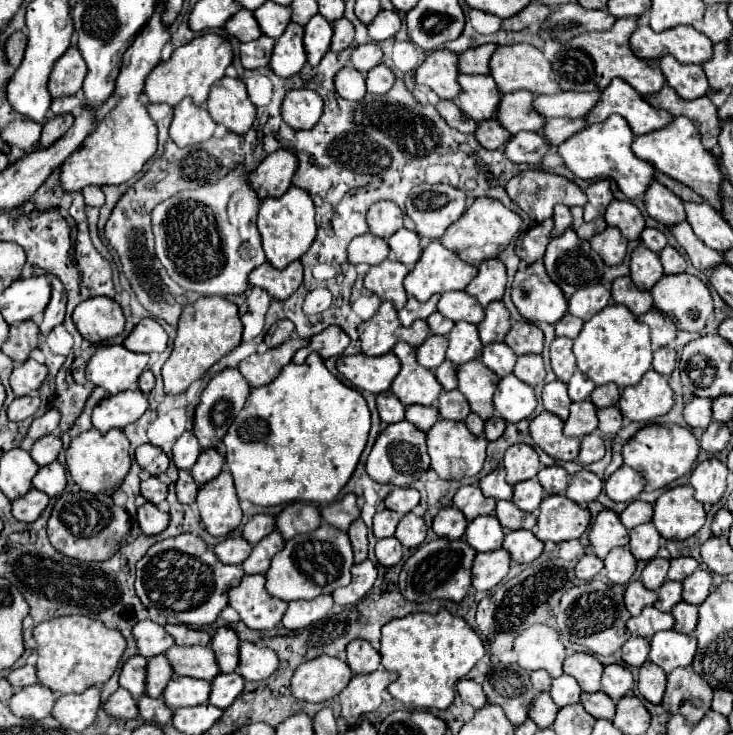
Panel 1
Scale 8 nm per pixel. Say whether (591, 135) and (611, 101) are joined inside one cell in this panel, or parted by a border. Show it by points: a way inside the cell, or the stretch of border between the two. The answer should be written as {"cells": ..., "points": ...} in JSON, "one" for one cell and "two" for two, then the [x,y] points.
{"cells":"two","points":[[587,125],[605,122],[606,118],[609,118],[611,115],[620,115],[626,120],[635,136]]}

